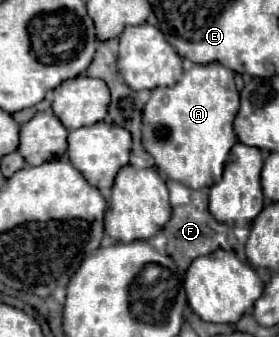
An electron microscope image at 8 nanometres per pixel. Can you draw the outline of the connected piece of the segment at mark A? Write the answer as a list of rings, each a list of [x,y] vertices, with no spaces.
[[[206,63],[206,65],[194,65],[192,69],[188,69],[184,73],[184,77],[174,85],[174,87],[156,87],[152,89],[152,95],[148,99],[148,103],[144,105],[144,111],[142,111],[142,147],[154,157],[156,161],[156,169],[160,173],[166,175],[166,179],[172,179],[172,181],[180,181],[184,183],[186,187],[190,189],[204,189],[204,187],[210,187],[214,183],[217,183],[222,179],[224,167],[228,161],[232,161],[233,157],[230,153],[232,145],[238,141],[236,133],[234,133],[234,127],[232,127],[232,121],[236,117],[240,106],[239,91],[236,88],[234,80],[234,72],[230,69],[226,69],[224,65],[220,63]]]

